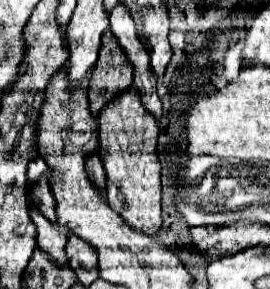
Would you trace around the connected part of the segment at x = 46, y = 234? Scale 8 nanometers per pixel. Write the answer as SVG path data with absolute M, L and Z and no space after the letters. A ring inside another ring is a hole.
M32 209L32 221L38 229L38 247L40 251L52 255L58 263L66 263L66 239L68 239L68 229L50 223L46 217L42 217L38 211Z

